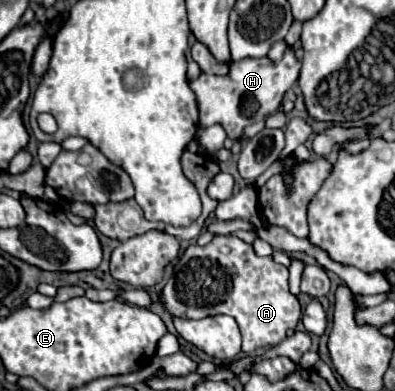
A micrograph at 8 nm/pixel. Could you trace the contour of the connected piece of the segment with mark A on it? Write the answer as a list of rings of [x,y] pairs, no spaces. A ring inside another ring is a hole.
[[[234,234],[214,236],[214,240],[206,246],[198,246],[198,244],[188,246],[176,264],[174,276],[166,282],[160,294],[160,302],[170,316],[184,318],[184,320],[200,320],[200,318],[218,316],[218,314],[232,316],[238,322],[240,332],[242,332],[244,354],[252,354],[262,348],[280,344],[286,338],[286,332],[296,328],[302,316],[300,302],[288,288],[288,268],[282,264],[276,264],[270,256],[266,258],[256,256],[252,246],[242,242]]]

